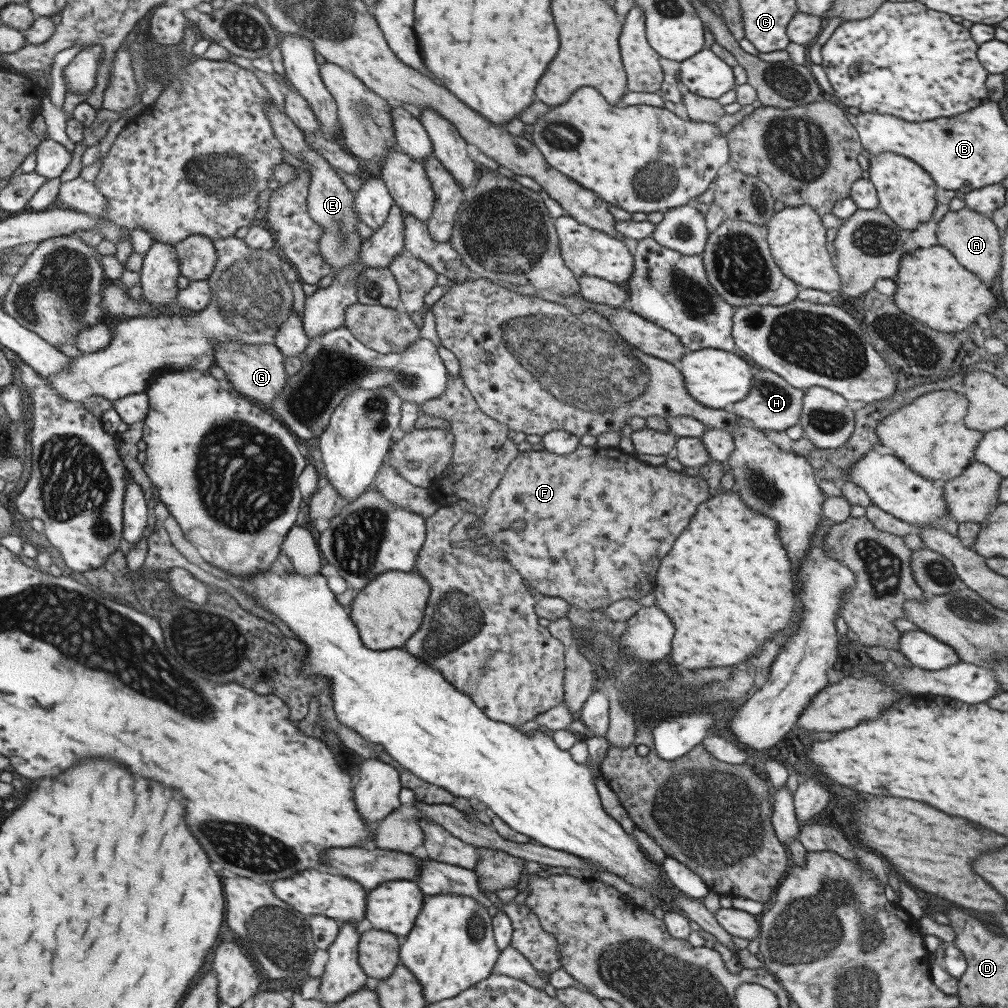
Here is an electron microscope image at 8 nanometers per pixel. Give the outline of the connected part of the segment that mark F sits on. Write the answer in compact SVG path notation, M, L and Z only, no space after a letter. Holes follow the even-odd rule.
M578 444L573 452L563 455L546 452L545 449L521 451L506 467L503 476L490 494L488 506L483 514L483 526L479 528L467 527L463 532L467 534L466 543L489 543L491 548L499 551L499 554L503 553L503 558L506 558L506 561L521 575L521 578L527 580L529 586L539 594L543 594L545 597L562 598L563 602L567 602L568 608L594 611L607 608L613 602L624 598L640 599L651 590L655 574L649 574L649 572L657 570L659 560L669 552L673 540L685 530L685 526L689 524L697 505L708 499L707 494L707 483L701 476L687 476L682 472L668 470L663 465L647 465L638 461L635 456L624 453L618 447L586 447ZM515 519L524 520L525 527L521 531L515 532L511 529L511 523Z

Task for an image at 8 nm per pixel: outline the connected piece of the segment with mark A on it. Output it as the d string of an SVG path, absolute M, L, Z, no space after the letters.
M970 208L947 211L936 223L936 239L944 246L964 269L969 270L988 284L997 276L1000 267L1002 248L999 245L998 228L991 222L989 216L978 213Z

